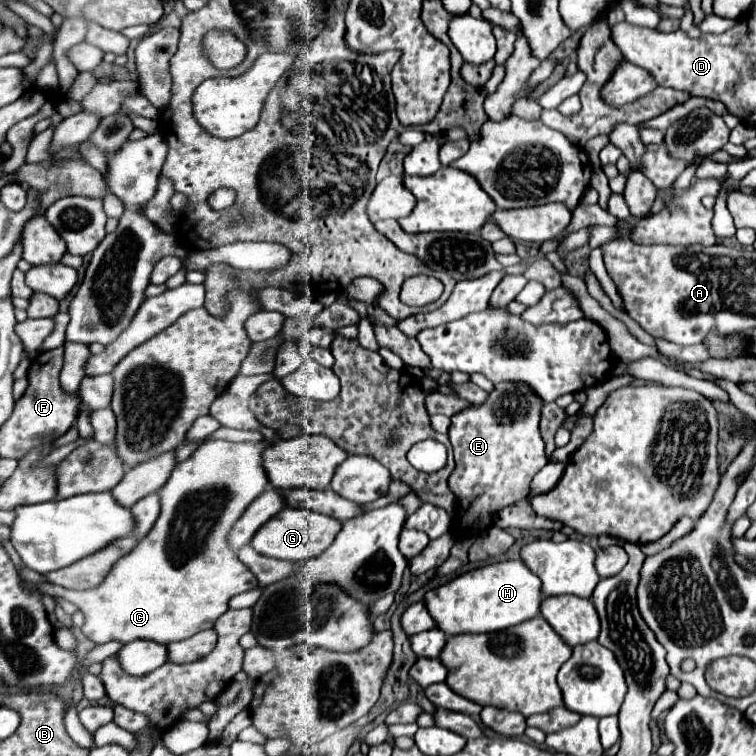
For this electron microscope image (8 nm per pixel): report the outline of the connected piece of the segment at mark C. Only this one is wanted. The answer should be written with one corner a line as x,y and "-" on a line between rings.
207,441
207,443
201,443
201,445
197,447
197,451
195,451
189,459
185,459
183,463
177,463
177,465
175,465
171,477
169,477
167,483
161,487
161,491
159,491
159,497
161,497
161,515
159,515
157,523
153,525
151,533
149,533
147,537
143,537
131,553
123,555
123,557
113,565
113,569
109,571
109,575
105,577
105,581
103,581
101,585
97,585
97,587
93,587
93,589
87,589
87,591
70,591
51,583
38,583
36,586
45,594
62,597
74,603
84,615
84,624
81,627
82,633
87,635
91,641
95,641
95,643
107,643
107,641
129,643
129,641
133,641
133,639
149,639
149,641
157,641
157,643
167,645
167,643
173,643
173,641
183,641
183,639
187,639
187,637
193,637
193,635
199,633
199,631
213,629
215,621
229,609
227,603
229,603
229,599
231,599
233,595
239,595
239,593
243,593
243,591
251,591
251,589
259,587
257,577
253,577
253,573
239,561
237,553
235,553
233,549
229,549
229,545
227,545
227,535
229,535
229,529
233,527
233,523
237,521
237,517
241,517
243,509
245,509
245,507
265,489
265,485
269,483
263,467
261,467
261,451
265,449
265,445
267,445
267,441
261,441
261,443
229,443
229,441

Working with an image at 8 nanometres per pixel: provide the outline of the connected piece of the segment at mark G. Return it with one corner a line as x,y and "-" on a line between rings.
281,509
275,517
271,517
251,539
251,547
265,555
265,557
275,557
283,561
301,561
301,559
311,559
321,555
337,537
341,531
341,521
315,513
311,509

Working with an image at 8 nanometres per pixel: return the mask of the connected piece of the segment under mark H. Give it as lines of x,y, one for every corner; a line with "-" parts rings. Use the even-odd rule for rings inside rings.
499,561
467,571
451,583
427,591
423,601
427,611
433,615
437,629
447,635
459,635
489,633
519,625
539,615
543,595
541,581
521,561

